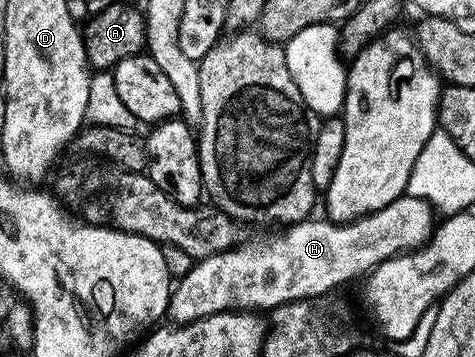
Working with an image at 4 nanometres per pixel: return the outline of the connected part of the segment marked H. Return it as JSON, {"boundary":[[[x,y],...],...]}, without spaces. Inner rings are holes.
{"boundary":[[[405,193],[401,195],[400,198],[390,201],[390,205],[386,205],[382,209],[378,209],[369,215],[363,215],[361,219],[356,219],[352,223],[334,223],[324,217],[321,217],[321,219],[309,217],[300,223],[285,226],[283,230],[281,230],[284,231],[281,235],[268,235],[265,239],[255,239],[255,237],[249,238],[234,249],[223,251],[214,257],[206,257],[205,259],[193,262],[191,264],[192,268],[190,268],[181,279],[178,279],[178,282],[172,288],[172,296],[168,299],[167,318],[169,320],[172,318],[173,320],[171,320],[171,322],[176,325],[181,323],[193,323],[202,317],[210,317],[219,311],[252,311],[253,309],[260,309],[256,307],[273,309],[282,306],[283,303],[298,302],[300,299],[310,299],[314,298],[315,295],[327,295],[335,292],[337,289],[340,289],[338,287],[342,286],[343,283],[348,283],[351,279],[358,278],[359,275],[360,278],[367,276],[368,272],[375,269],[382,261],[386,261],[395,255],[403,255],[406,251],[414,251],[417,247],[423,247],[424,244],[432,238],[432,232],[434,230],[432,215],[434,216],[434,208],[431,203],[426,202],[425,199],[419,199],[418,197]]]}

